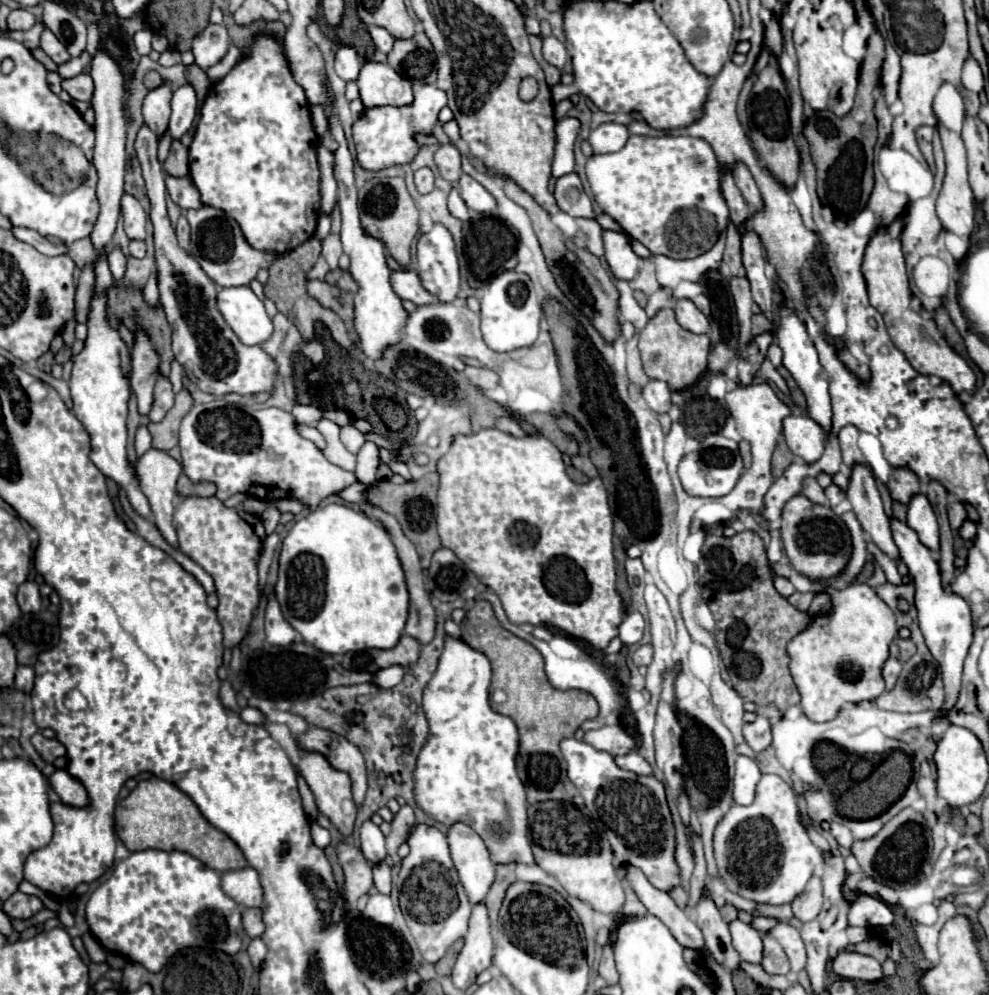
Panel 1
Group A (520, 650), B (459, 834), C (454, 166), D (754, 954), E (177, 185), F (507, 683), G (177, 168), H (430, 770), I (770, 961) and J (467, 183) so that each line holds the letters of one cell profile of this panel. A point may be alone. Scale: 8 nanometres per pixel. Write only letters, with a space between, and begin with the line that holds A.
A F
B
C
D
E
G
H
I
J

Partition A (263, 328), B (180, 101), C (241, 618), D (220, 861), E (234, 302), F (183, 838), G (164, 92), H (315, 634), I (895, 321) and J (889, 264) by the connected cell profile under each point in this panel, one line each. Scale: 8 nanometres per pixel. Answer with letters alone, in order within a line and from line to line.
A E
B
C
D F
G
H
I J

